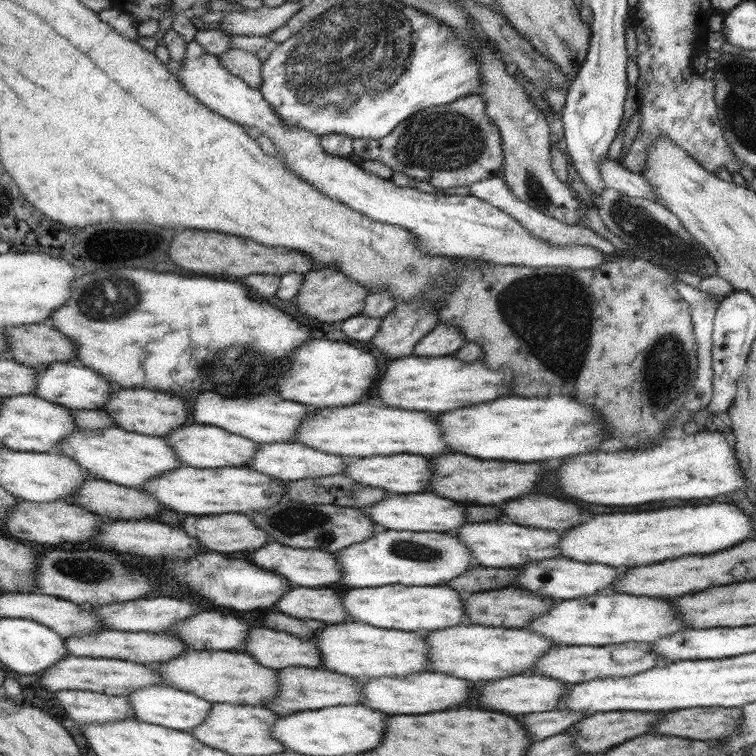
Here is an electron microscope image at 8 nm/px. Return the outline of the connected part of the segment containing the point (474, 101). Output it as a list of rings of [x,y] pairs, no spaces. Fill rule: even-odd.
[[[471,94],[449,104],[414,112],[382,139],[355,138],[351,152],[361,160],[377,160],[388,166],[393,173],[405,173],[407,177],[425,180],[429,184],[479,182],[493,176],[502,176],[505,154],[497,126],[495,136],[491,136],[493,121],[486,114],[483,98],[478,94]],[[449,172],[453,174],[451,180],[447,178]]]

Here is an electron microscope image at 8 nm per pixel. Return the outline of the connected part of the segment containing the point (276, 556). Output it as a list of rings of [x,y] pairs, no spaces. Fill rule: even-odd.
[[[275,541],[269,543],[246,553],[241,558],[247,558],[247,561],[258,565],[259,568],[266,569],[267,572],[275,572],[279,576],[283,576],[285,580],[289,580],[293,587],[303,588],[317,588],[325,587],[329,584],[339,583],[341,572],[337,568],[335,562],[335,553],[323,552],[323,550],[315,550],[315,548],[291,548],[288,546],[281,546]]]

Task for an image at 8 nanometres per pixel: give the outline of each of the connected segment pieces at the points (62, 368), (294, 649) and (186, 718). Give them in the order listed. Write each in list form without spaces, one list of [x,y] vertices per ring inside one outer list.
[[[55,361],[35,372],[35,395],[71,411],[101,409],[106,406],[109,393],[113,393],[115,389],[113,384],[107,383],[97,373],[78,363]]]
[[[261,626],[249,629],[245,648],[241,651],[253,656],[265,668],[275,671],[290,666],[323,668],[315,642]]]
[[[151,685],[135,689],[126,697],[131,704],[134,720],[185,733],[203,723],[212,705],[210,701],[203,700],[202,697],[195,696],[193,693],[183,692],[165,685]]]

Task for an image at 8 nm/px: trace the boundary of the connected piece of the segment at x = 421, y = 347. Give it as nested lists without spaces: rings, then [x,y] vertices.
[[[438,325],[414,344],[412,355],[425,357],[453,355],[465,340],[466,337],[461,336],[457,328]]]

